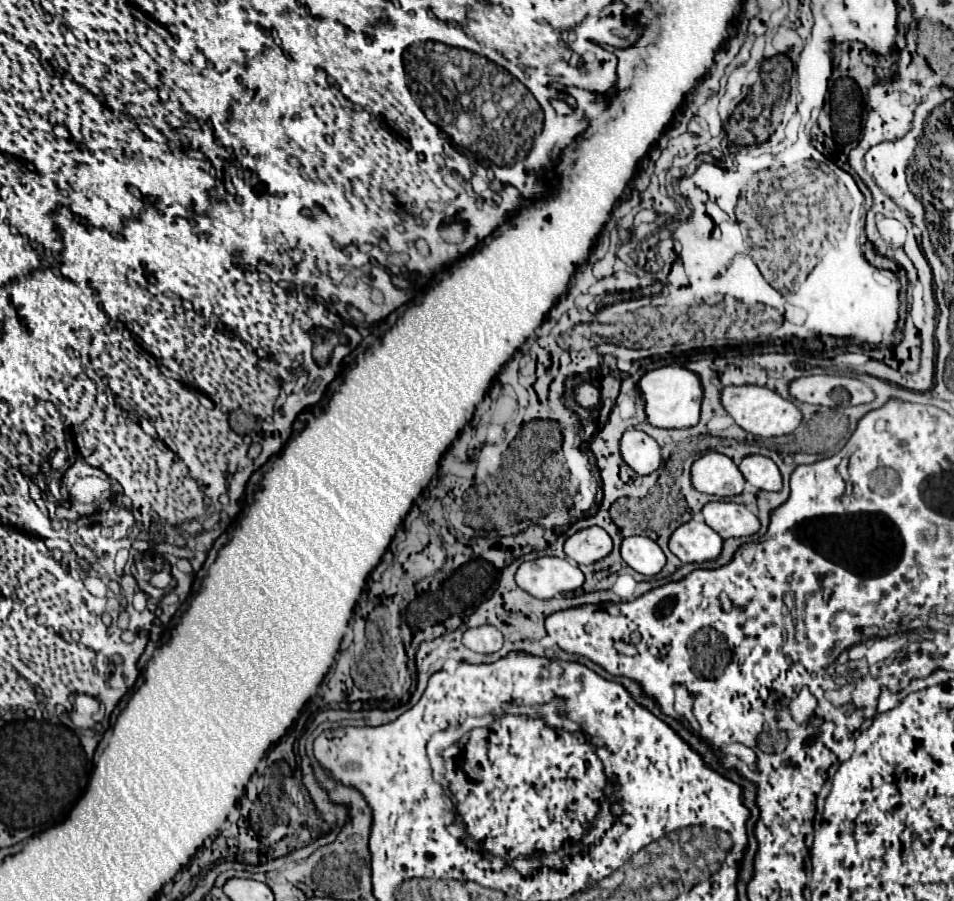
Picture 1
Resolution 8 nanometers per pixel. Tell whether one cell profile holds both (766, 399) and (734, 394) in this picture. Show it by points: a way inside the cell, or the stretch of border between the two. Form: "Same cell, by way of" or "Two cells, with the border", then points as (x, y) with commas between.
Same cell, by way of (750, 400)

